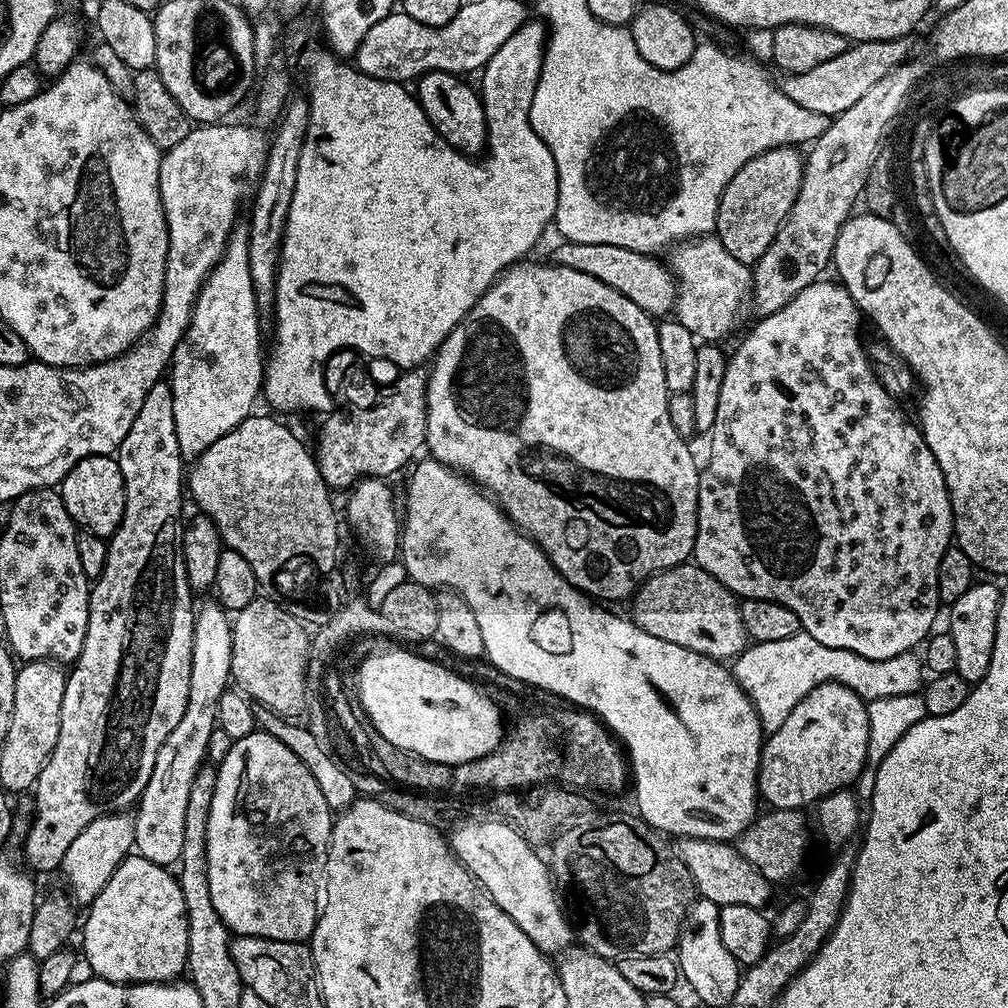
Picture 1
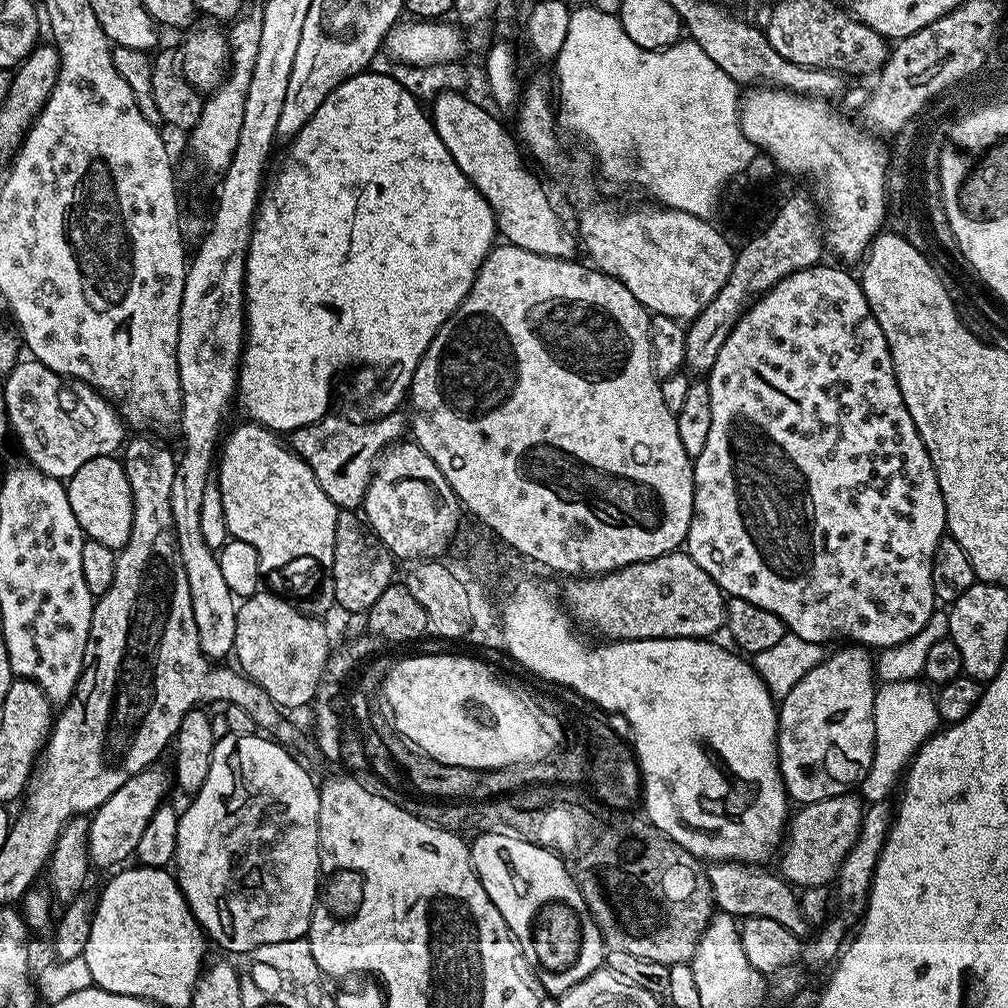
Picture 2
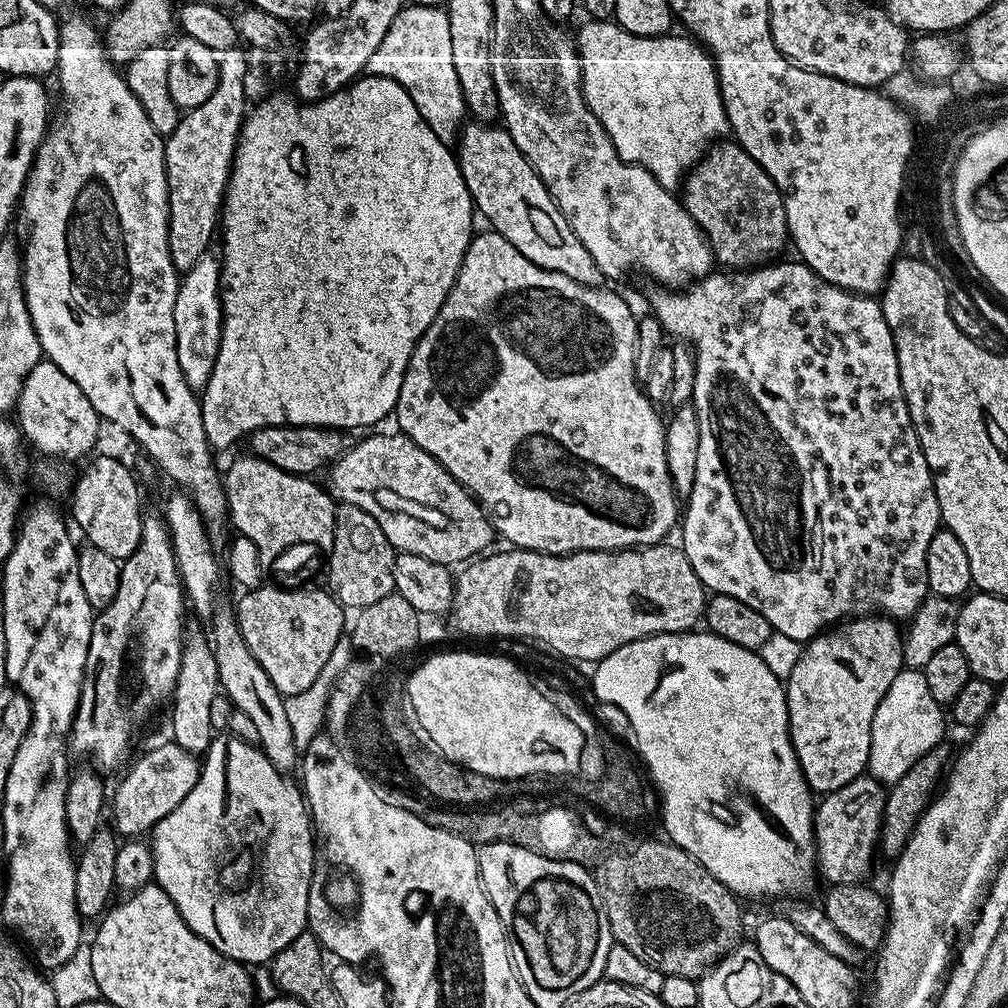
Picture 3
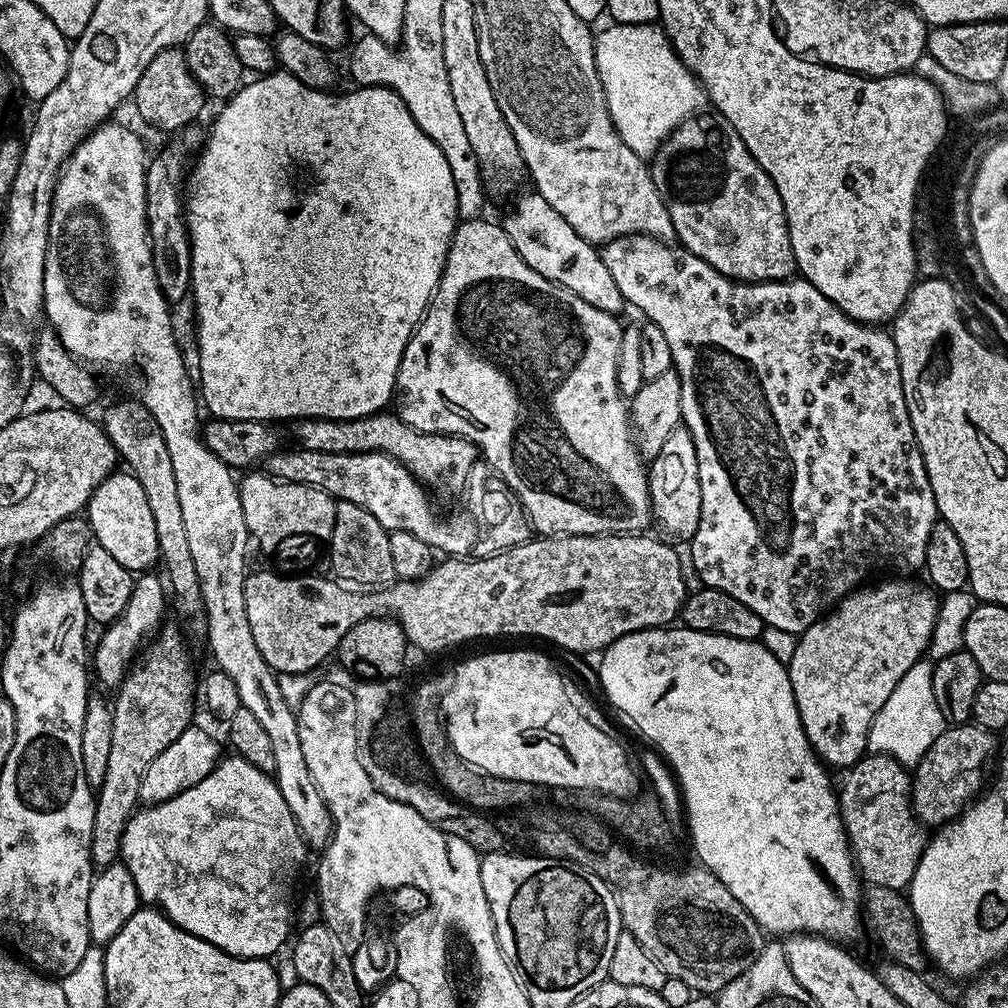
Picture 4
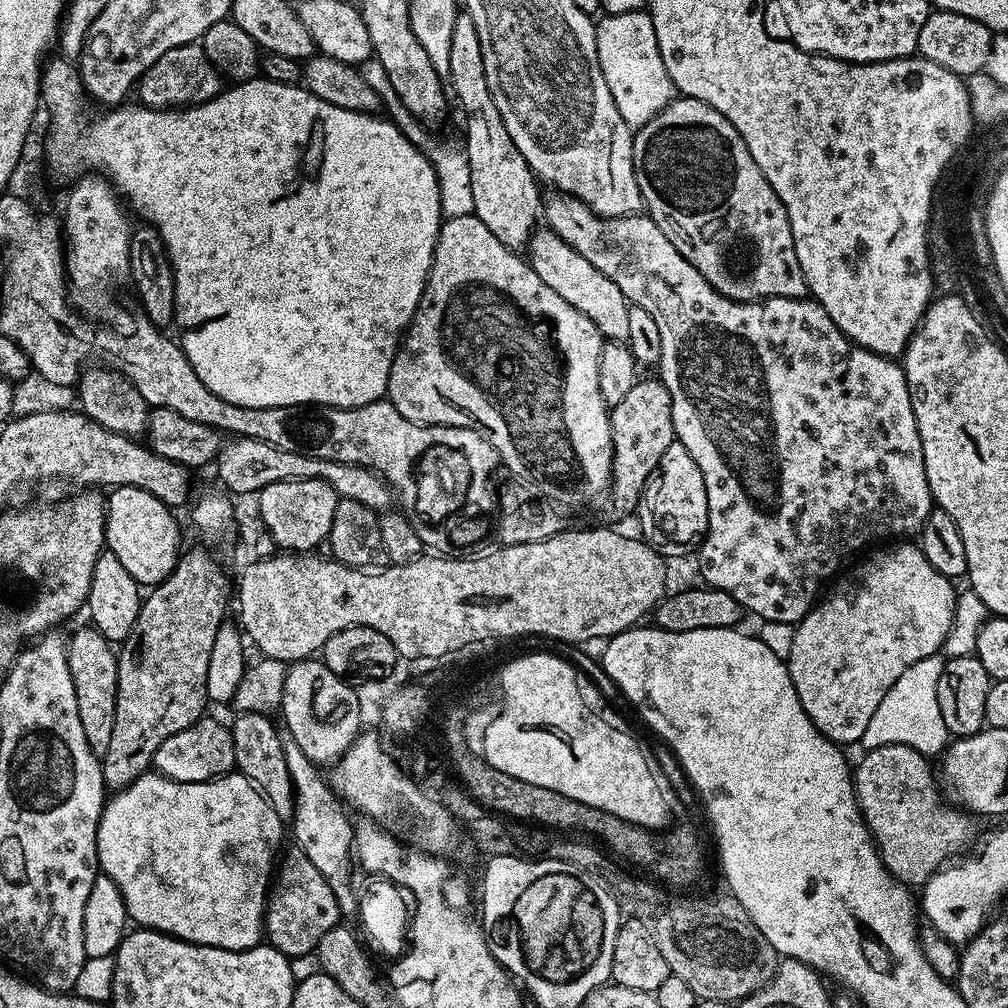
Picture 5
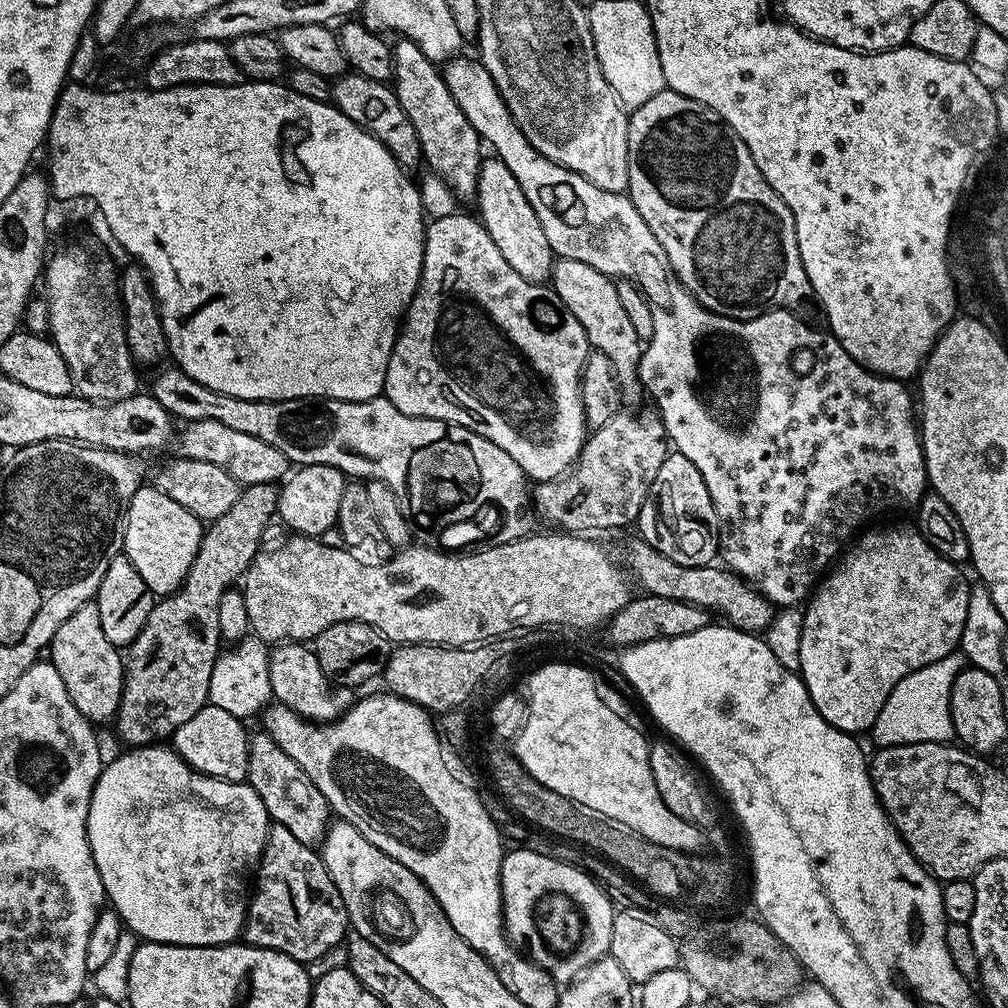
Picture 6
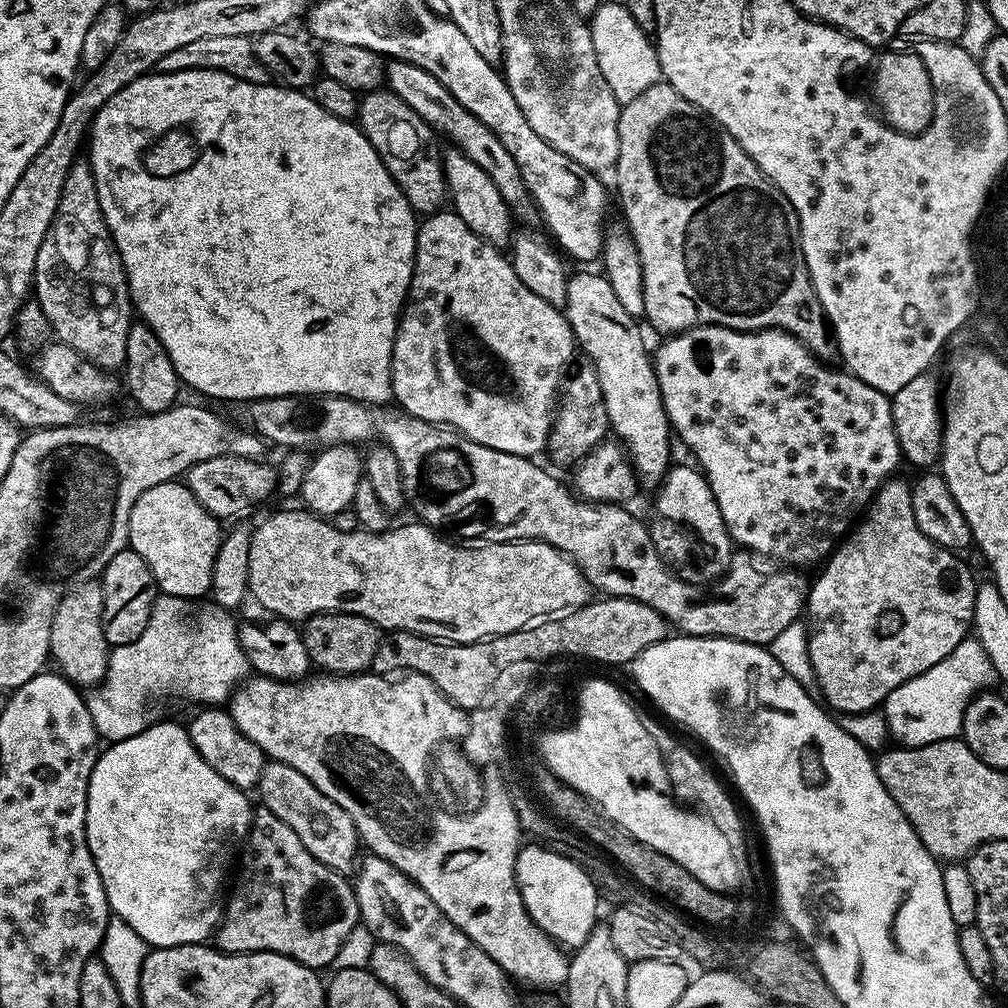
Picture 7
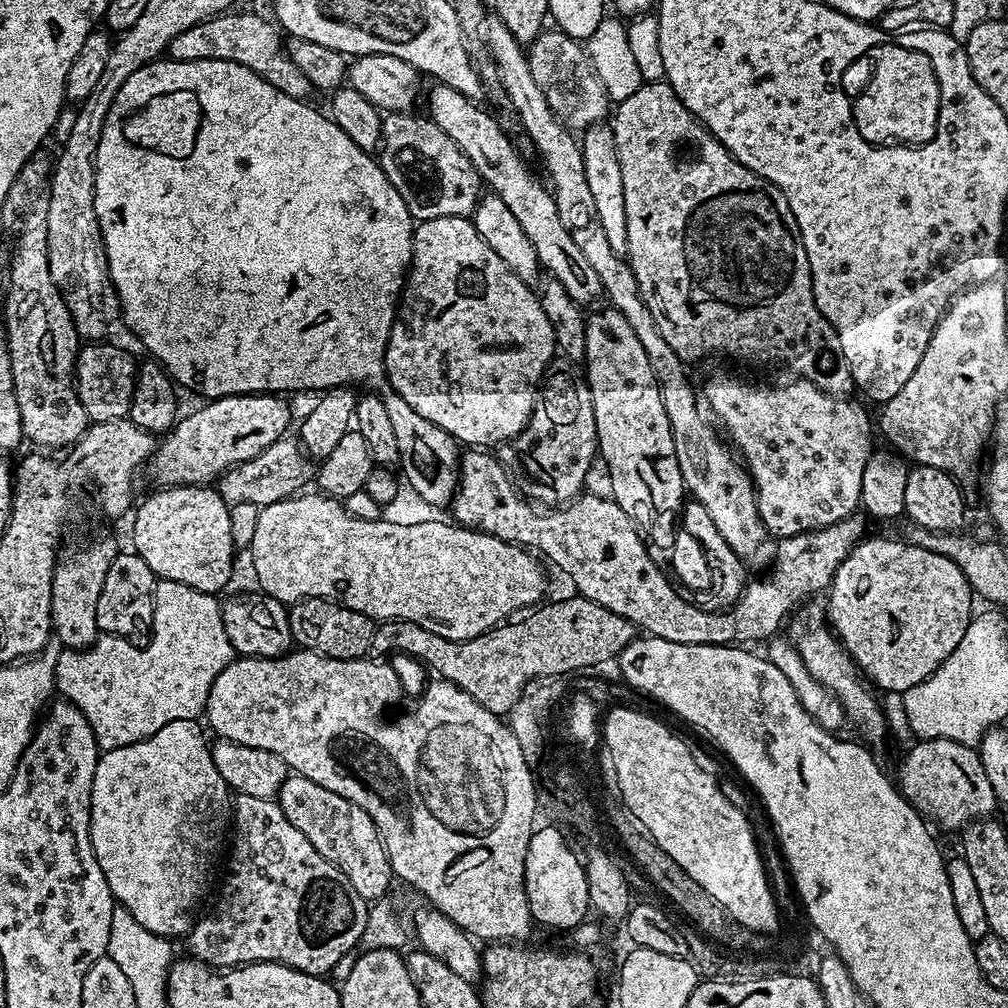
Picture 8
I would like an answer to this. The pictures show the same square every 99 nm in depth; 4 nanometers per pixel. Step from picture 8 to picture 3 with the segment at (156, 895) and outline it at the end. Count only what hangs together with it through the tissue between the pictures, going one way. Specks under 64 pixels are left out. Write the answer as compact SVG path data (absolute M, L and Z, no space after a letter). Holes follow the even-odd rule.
M231 734L217 735L203 757L202 771L194 790L190 790L190 794L186 794L186 798L182 798L182 802L178 802L178 806L174 806L170 814L166 814L166 818L159 820L150 833L150 847L154 858L152 874L155 884L166 890L170 902L174 902L176 913L182 914L193 936L201 936L207 944L214 946L216 952L229 956L242 966L267 965L286 946L290 946L290 942L294 942L298 934L302 934L308 928L310 882L314 879L312 867L315 866L316 860L318 864L318 852L314 847L312 817L301 785L288 779L292 778L278 771L274 762L270 762L270 758L266 758L264 751L256 744L248 744Z

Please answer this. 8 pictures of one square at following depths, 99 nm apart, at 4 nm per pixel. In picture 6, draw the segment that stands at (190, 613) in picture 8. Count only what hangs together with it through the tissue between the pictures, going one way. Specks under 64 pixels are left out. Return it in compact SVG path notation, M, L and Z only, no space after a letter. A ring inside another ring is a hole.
M248 634L228 649L216 657L216 665L210 674L208 703L222 706L222 710L241 718L259 717L273 699L268 669L269 645L259 636Z

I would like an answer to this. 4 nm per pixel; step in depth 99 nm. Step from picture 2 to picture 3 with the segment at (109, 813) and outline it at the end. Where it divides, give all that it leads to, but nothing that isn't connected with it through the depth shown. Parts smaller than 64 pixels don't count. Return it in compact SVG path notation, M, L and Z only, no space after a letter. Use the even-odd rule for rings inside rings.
M175 742L167 743L150 749L125 774L124 781L116 788L116 797L113 800L111 797L110 816L112 812L116 819L115 831L121 837L140 838L151 833L158 821L166 818L166 814L170 814L170 810L174 810L174 806L178 806L178 802L182 802L198 782L202 764L197 753L182 750L182 746Z

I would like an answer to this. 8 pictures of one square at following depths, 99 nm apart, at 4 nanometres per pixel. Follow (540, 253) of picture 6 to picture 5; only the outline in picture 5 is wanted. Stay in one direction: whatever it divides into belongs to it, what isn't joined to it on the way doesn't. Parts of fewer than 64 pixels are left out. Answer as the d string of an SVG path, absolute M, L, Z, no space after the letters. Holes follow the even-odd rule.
M466 14L457 15L454 22L446 80L454 96L456 91L468 115L468 137L462 144L468 153L470 187L474 189L474 214L486 222L486 230L490 230L498 242L513 250L523 249L532 239L542 216L541 185L526 158L522 158L518 146L514 146L514 138L510 138L510 130L506 130L502 114L498 114L498 106L486 82L486 66L482 62L478 30Z

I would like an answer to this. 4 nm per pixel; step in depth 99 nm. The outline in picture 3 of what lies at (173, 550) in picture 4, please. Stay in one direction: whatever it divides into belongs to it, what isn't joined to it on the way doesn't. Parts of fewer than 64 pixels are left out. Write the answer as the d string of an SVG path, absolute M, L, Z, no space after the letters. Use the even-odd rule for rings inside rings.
M189 623L184 637L180 673L176 679L176 689L172 691L170 709L172 708L171 739L182 750L197 754L207 753L214 739L210 724L210 705L221 691L218 662L212 649L212 641L198 625Z

